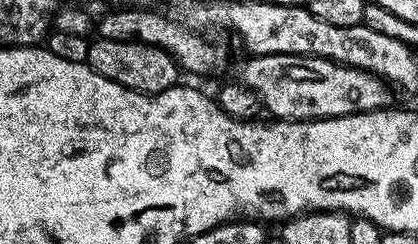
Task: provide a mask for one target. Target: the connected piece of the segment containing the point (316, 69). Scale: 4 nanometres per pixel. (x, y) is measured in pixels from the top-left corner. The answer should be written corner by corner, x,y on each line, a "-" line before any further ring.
255,55
246,60
241,67
240,82
257,94
260,106
264,110
266,107
273,119
334,119
394,106
394,88
375,73
358,67
348,67
314,55

